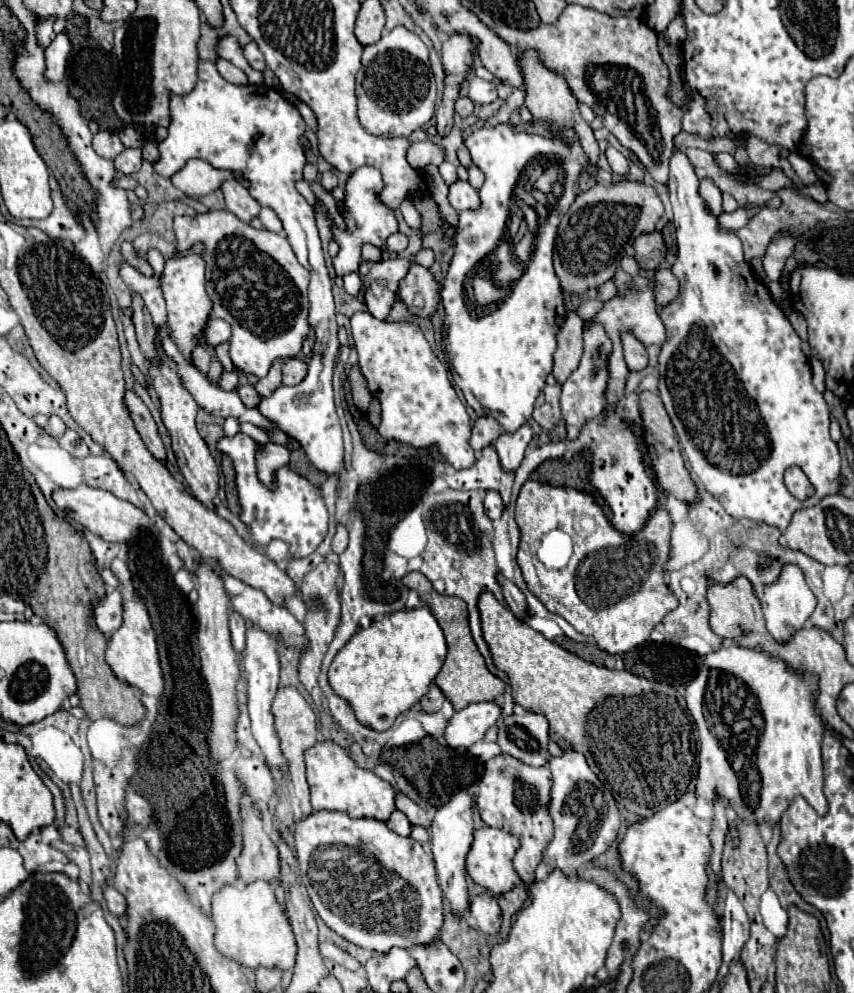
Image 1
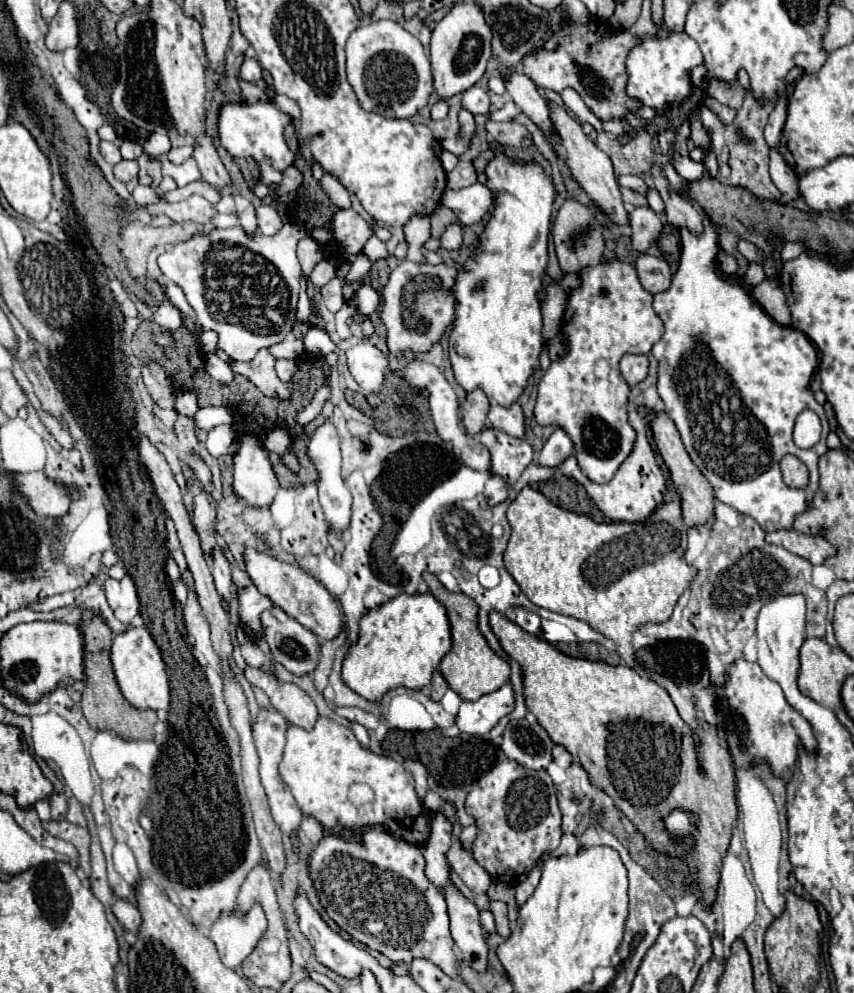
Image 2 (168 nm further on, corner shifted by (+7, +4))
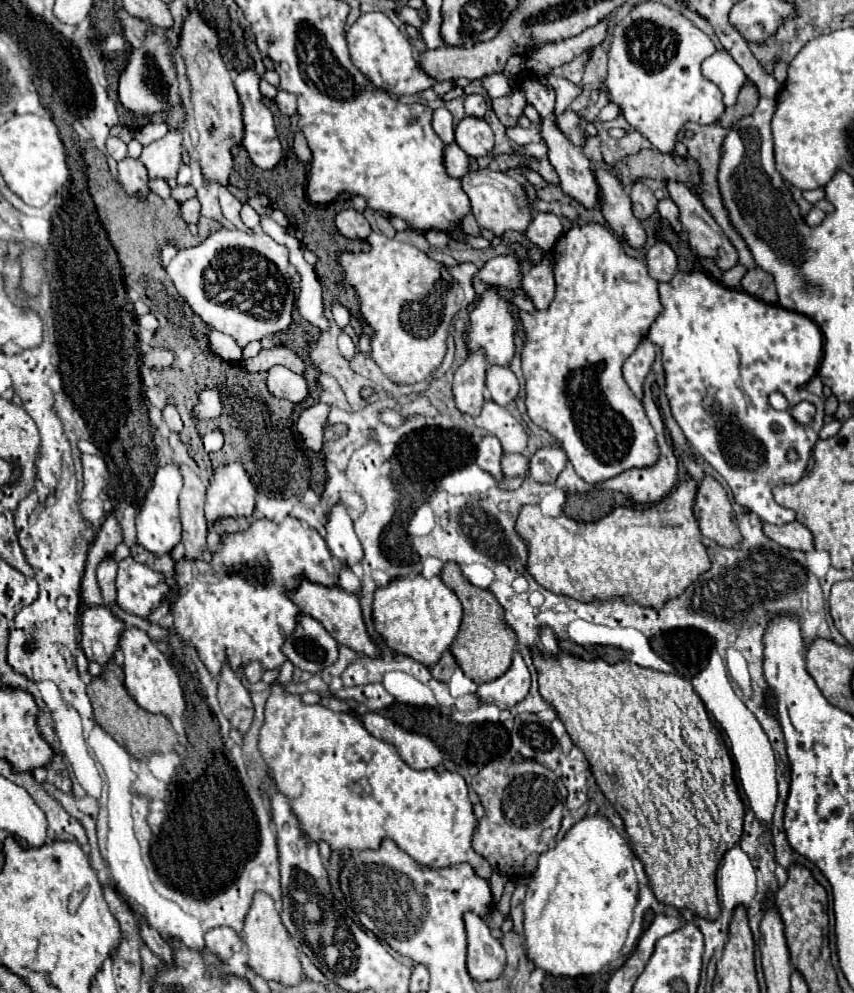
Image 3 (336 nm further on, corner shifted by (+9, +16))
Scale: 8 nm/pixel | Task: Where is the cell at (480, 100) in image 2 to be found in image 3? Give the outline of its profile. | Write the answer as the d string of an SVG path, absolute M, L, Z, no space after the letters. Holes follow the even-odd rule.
M471 94L465 98L465 112L469 116L479 116L479 118L485 118L485 112L487 112L487 104L485 104L485 98L481 94Z

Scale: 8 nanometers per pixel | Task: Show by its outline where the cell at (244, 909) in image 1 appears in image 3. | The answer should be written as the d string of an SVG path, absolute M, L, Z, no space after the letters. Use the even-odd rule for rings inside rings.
M227 926L209 930L205 934L205 942L207 942L207 952L217 956L221 962L227 962L233 954L243 950L243 940L235 934L235 930Z

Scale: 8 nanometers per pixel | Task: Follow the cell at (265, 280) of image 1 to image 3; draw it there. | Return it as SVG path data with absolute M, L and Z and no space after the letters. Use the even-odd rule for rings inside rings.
M221 228L203 244L179 250L167 266L179 296L211 328L233 336L247 346L263 336L287 330L295 304L291 278L287 274L289 252L265 232L241 232Z

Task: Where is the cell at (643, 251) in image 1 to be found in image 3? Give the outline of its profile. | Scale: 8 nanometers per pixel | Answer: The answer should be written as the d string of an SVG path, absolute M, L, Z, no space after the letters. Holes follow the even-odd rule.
M635 182L629 190L629 198L633 202L633 214L639 220L649 218L655 210L657 210L657 198L653 196L653 192L643 184L643 182Z

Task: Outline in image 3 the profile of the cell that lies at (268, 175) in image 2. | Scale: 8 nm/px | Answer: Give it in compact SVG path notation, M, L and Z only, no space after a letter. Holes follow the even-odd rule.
M243 70L237 74L235 78L235 90L239 94L239 102L241 102L241 116L243 116L243 126L245 126L245 134L243 134L243 146L249 152L251 160L259 166L259 168L267 168L271 170L273 166L277 166L277 162L281 160L283 152L281 152L281 142L275 134L275 122L273 122L273 114L271 110L263 104L263 96L259 92L259 76L255 70Z

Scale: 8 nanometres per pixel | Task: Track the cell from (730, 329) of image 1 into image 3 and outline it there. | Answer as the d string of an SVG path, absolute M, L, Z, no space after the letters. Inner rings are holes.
M677 272L671 282L659 284L659 300L663 312L651 324L647 338L663 350L667 398L673 418L693 450L727 480L737 504L755 512L769 524L795 522L795 512L779 506L771 490L779 484L795 484L803 476L823 426L823 400L807 390L807 382L817 374L823 358L823 334L819 326L803 314L765 304L743 290L725 288L703 272ZM771 392L783 392L789 406L803 400L811 402L817 408L815 418L809 424L799 424L789 410L773 410L767 400ZM789 450L799 454L795 462L787 460Z

